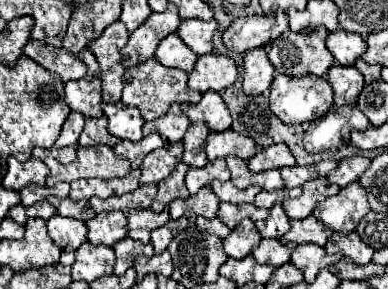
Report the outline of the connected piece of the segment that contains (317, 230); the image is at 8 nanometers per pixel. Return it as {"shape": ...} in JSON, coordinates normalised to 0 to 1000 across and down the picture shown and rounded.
{"shape":[[[809,744],[789,751],[789,758],[768,758],[768,765],[747,765],[747,799],[737,813],[722,820],[727,841],[814,841],[825,855],[840,848],[845,820],[861,799],[851,799],[840,779],[820,772],[820,758],[809,758]]]}

